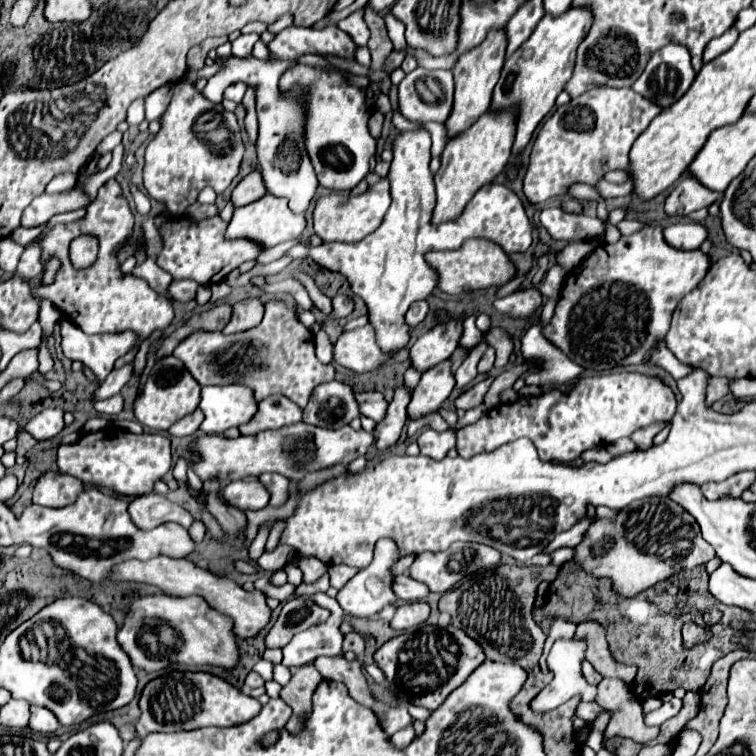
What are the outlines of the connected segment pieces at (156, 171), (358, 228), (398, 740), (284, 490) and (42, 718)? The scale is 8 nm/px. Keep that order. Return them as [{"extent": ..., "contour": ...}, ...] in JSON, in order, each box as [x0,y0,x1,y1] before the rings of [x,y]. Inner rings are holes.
[{"extent":[143,81,245,215],"contour":[[[179,81],[175,85],[171,105],[161,115],[159,123],[161,123],[161,129],[157,131],[157,135],[147,145],[147,151],[145,151],[143,185],[155,201],[159,201],[167,207],[167,211],[171,215],[183,215],[185,209],[191,203],[195,203],[195,199],[197,199],[197,195],[203,187],[213,187],[215,193],[223,193],[231,185],[233,177],[239,171],[243,153],[245,153],[243,139],[241,139],[241,129],[239,129],[239,123],[237,123],[233,113],[225,111],[221,103],[213,103],[207,97],[203,97],[203,93],[193,83],[187,83],[187,81]],[[219,125],[225,125],[223,139],[219,139],[221,137],[221,133],[217,131]]]},{"extent":[313,179,391,241],"contour":[[[381,179],[379,183],[375,183],[375,187],[371,187],[359,197],[341,195],[341,193],[319,197],[315,213],[313,213],[315,235],[319,235],[323,241],[359,241],[379,227],[389,205],[391,205],[391,195],[389,195],[387,179]]]},{"extent":[391,725,415,749],"contour":[[[409,725],[407,729],[401,729],[399,733],[395,733],[395,735],[391,737],[391,743],[393,743],[395,747],[403,749],[403,747],[407,747],[413,739],[415,739],[415,731],[413,731],[413,727]]]},{"extent":[261,473,291,507],"contour":[[[263,473],[261,477],[261,483],[267,487],[271,499],[269,499],[269,505],[271,507],[281,507],[287,503],[291,491],[289,491],[289,485],[291,481],[279,473]]]},{"extent":[29,705,59,733],"contour":[[[31,705],[31,719],[29,719],[29,729],[37,733],[55,733],[59,729],[59,721],[55,715],[39,705]]]}]

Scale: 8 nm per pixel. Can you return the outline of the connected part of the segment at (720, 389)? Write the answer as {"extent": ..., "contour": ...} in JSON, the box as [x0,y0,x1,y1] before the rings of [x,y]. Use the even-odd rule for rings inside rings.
{"extent":[707,377,729,405],"contour":[[[711,377],[709,379],[709,387],[707,387],[707,405],[711,405],[715,399],[723,397],[729,389],[727,389],[727,383],[729,379],[723,379],[723,377]]]}

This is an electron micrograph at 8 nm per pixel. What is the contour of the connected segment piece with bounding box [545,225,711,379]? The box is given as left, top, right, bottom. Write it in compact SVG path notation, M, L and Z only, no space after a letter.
M647 225L639 233L621 237L613 245L601 243L587 259L583 259L583 263L579 263L567 275L553 319L545 327L545 337L551 343L555 343L571 361L575 361L583 369L605 371L605 369L613 369L619 365L643 365L645 355L651 351L651 365L669 371L675 379L681 379L687 373L691 373L691 367L679 363L675 355L667 351L665 335L669 331L671 315L679 299L683 299L683 295L691 293L699 285L699 279L703 279L703 275L709 271L709 265L711 265L711 259L701 249L683 251L683 249L675 249L669 243L665 243L663 227Z

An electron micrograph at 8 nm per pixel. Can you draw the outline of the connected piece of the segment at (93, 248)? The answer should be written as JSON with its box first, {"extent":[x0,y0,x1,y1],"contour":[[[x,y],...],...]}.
{"extent":[69,235,99,269],"contour":[[[79,235],[71,241],[69,247],[69,259],[75,269],[87,269],[91,263],[95,263],[99,253],[99,239],[95,235]]]}

